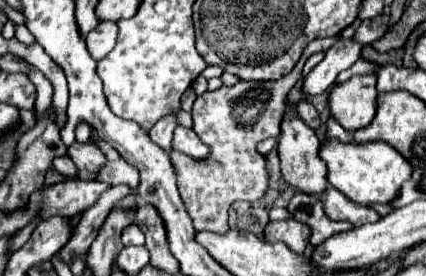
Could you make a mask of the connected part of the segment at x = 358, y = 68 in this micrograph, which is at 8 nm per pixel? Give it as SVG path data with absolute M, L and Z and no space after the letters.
M358 60L354 66L350 66L350 68L344 70L344 72L338 76L338 82L344 82L344 80L356 76L356 74L360 74L360 76L364 76L364 74L372 74L372 72L376 72L376 68L380 68L380 66L374 64L374 62Z

